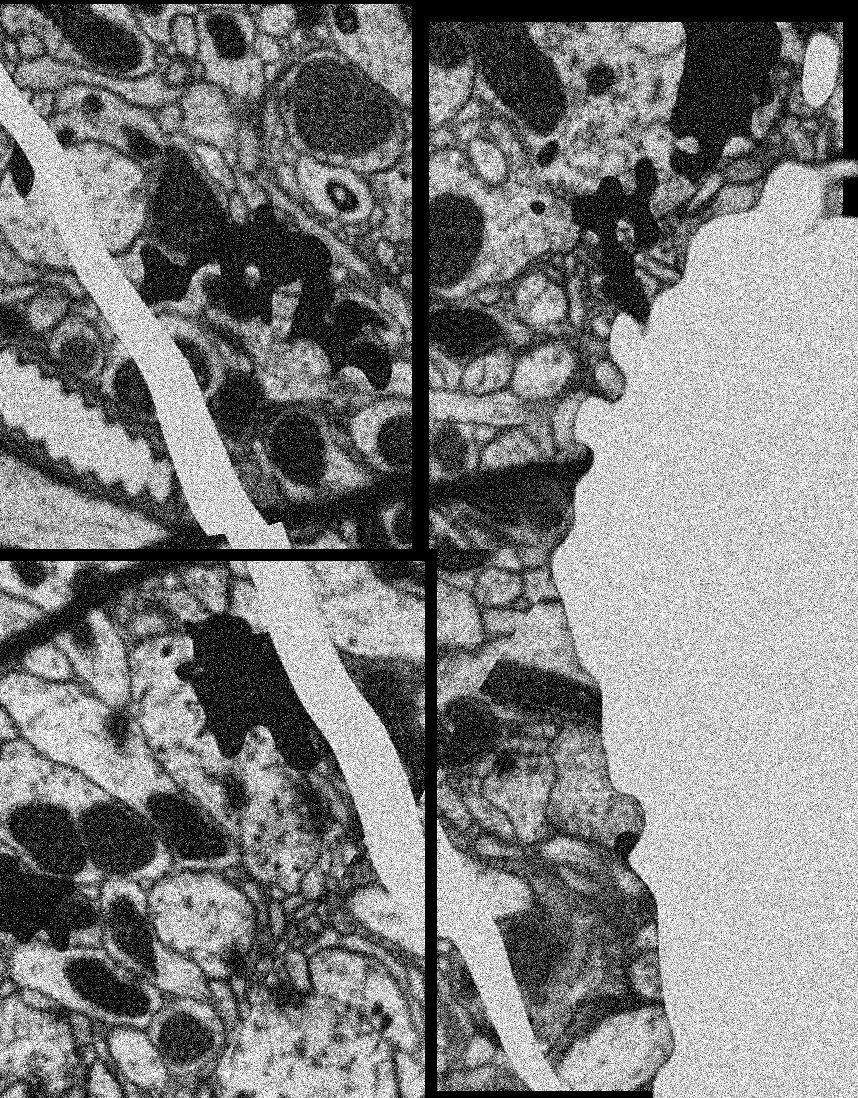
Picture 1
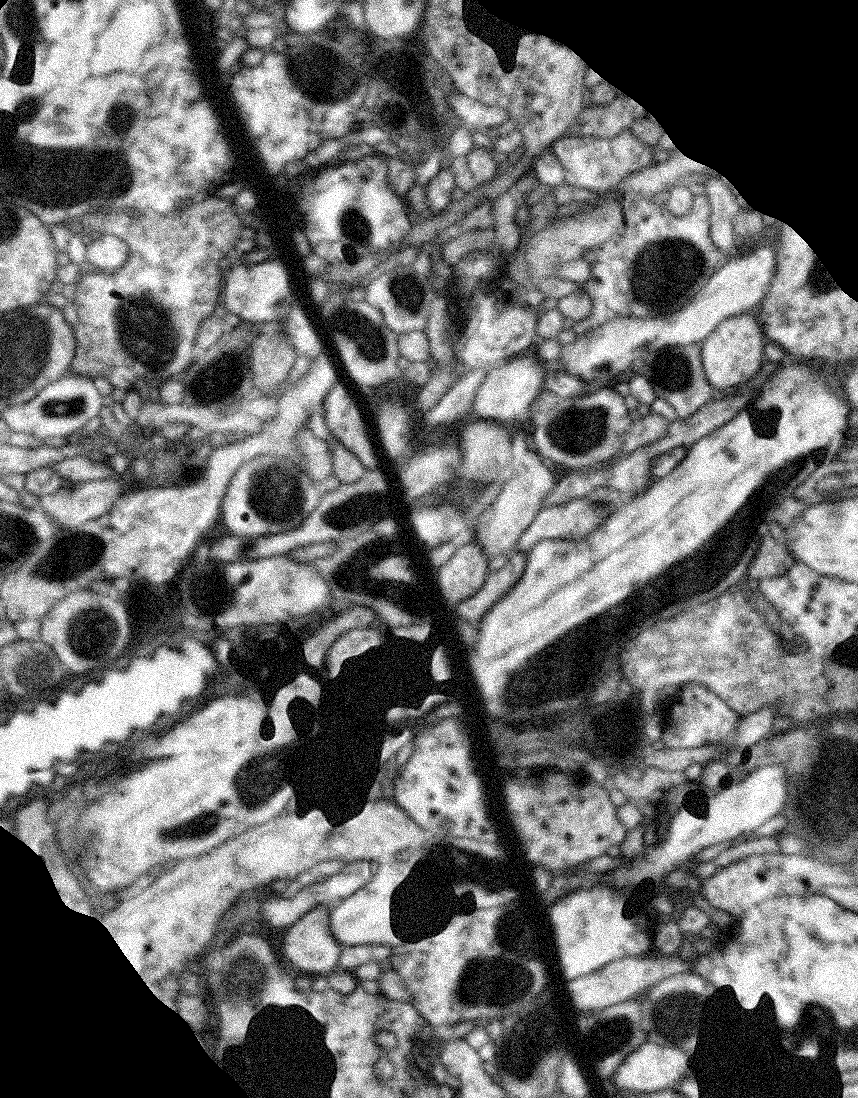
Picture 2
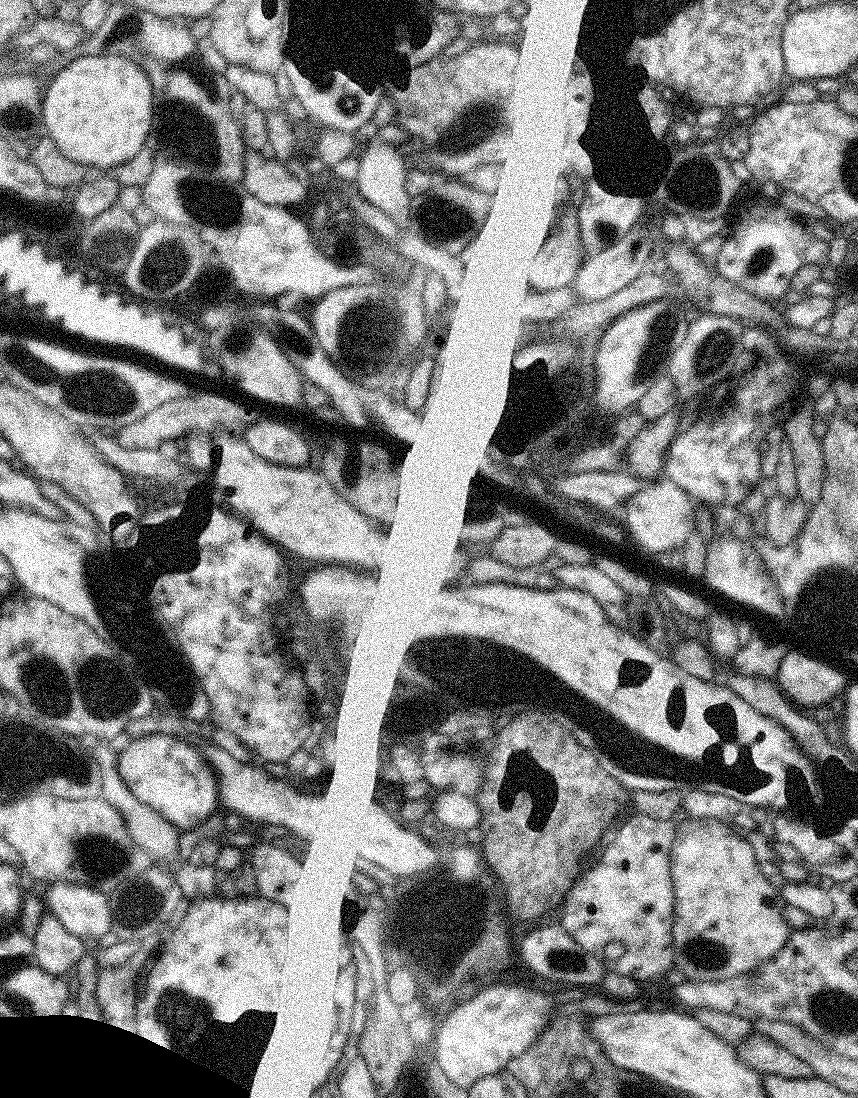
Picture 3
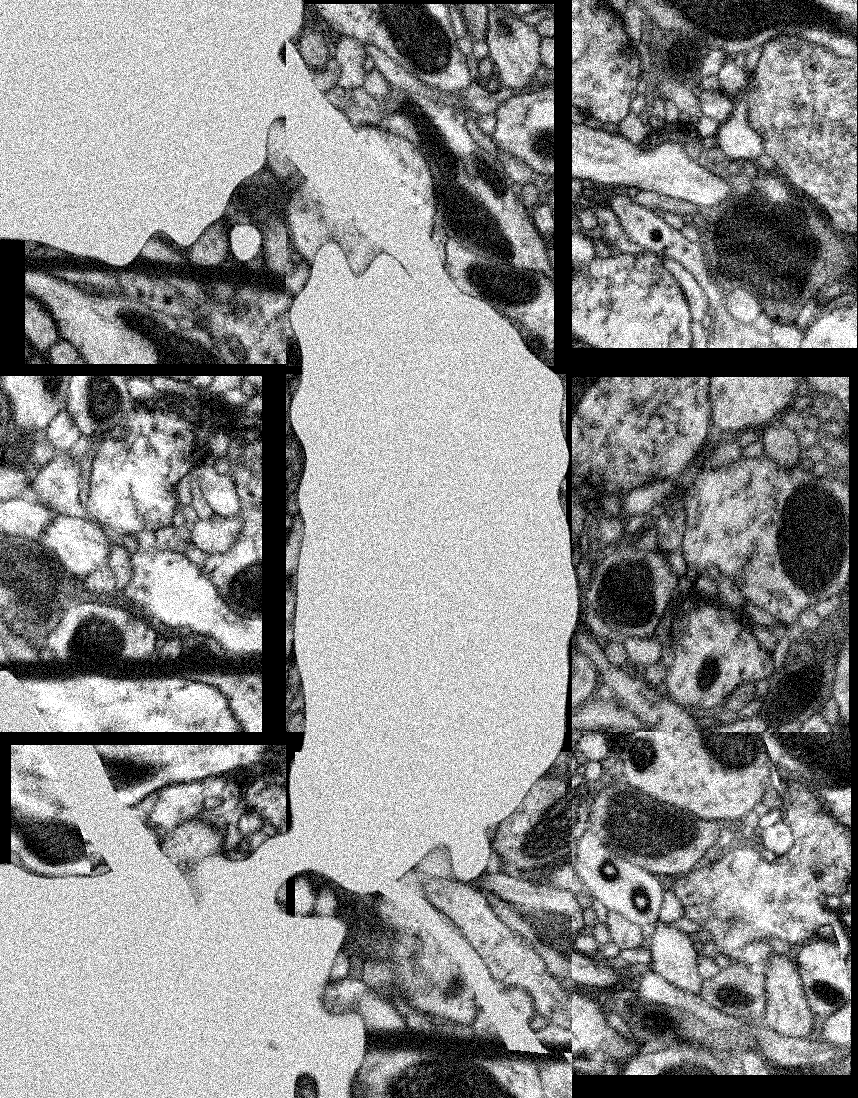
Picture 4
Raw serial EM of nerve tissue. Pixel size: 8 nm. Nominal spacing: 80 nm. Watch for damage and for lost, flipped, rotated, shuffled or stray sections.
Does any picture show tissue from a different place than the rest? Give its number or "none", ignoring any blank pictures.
none

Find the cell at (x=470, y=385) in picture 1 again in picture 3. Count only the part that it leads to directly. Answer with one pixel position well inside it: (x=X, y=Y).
(x=556, y=263)

